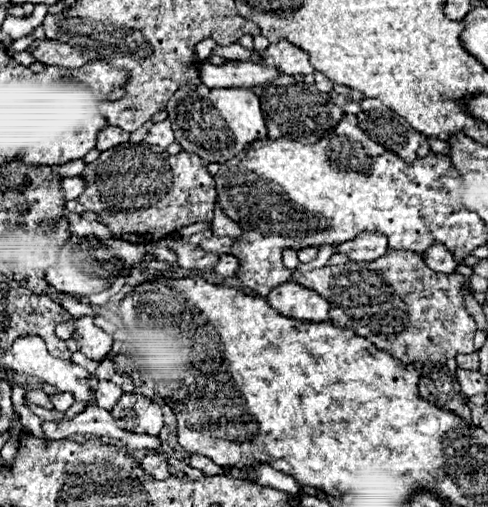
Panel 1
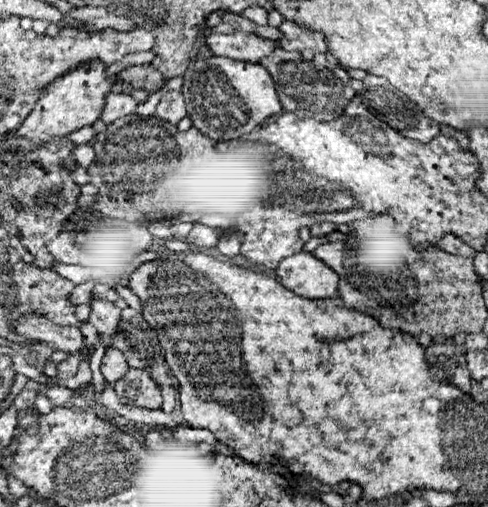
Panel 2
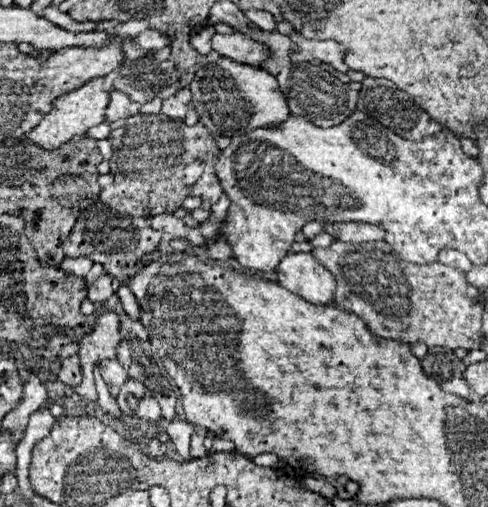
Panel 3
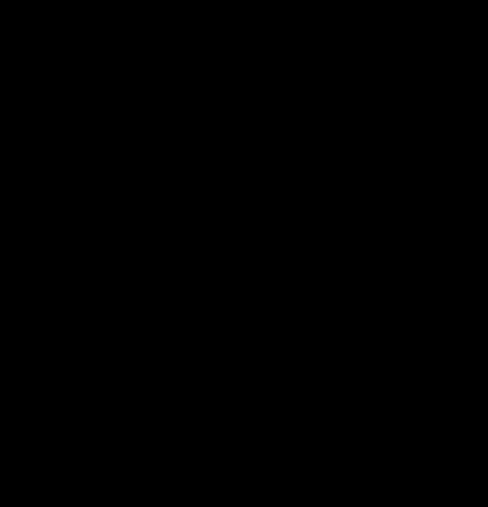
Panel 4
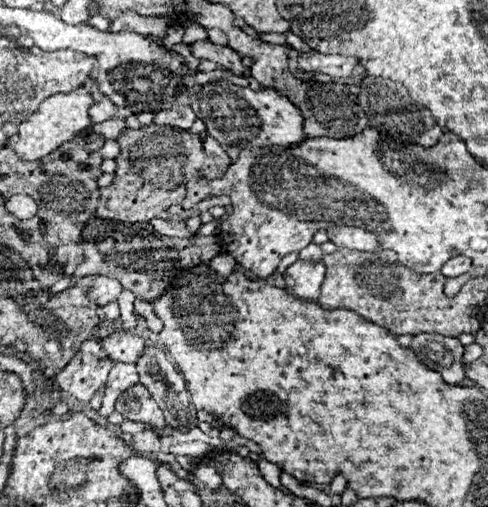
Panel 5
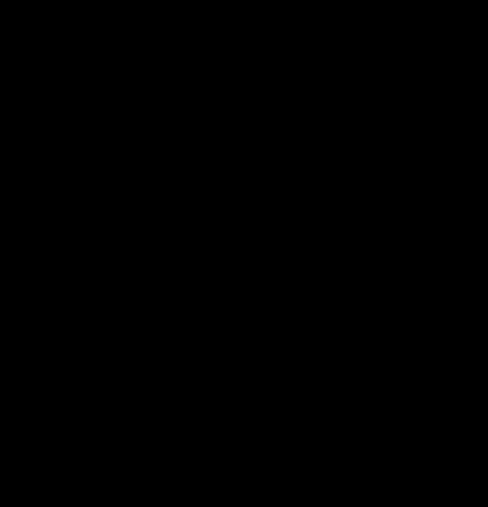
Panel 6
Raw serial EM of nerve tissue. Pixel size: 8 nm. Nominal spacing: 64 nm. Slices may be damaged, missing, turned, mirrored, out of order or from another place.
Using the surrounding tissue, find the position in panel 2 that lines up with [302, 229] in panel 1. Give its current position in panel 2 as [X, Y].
[313, 199]

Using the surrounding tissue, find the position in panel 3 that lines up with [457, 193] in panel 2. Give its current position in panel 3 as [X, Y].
[454, 196]

